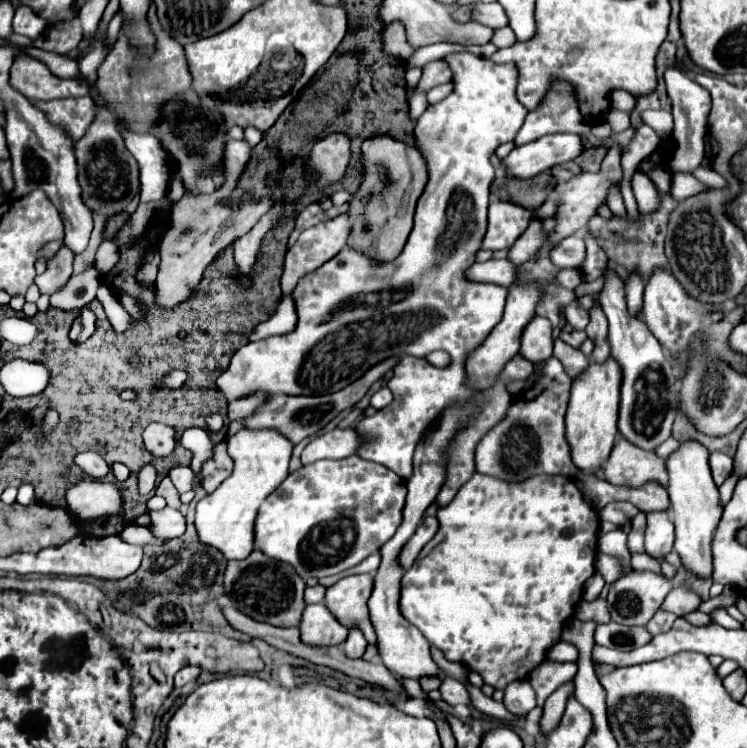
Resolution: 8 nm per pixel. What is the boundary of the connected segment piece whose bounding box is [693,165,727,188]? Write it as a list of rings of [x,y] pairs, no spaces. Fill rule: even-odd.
[[[702,165],[696,168],[693,175],[709,187],[725,188],[727,186],[726,180],[721,175],[712,169],[705,168]]]

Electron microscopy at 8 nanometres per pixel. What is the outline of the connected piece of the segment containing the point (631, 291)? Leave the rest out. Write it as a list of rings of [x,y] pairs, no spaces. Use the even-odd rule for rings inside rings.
[[[632,274],[626,280],[627,308],[632,316],[636,316],[638,310],[642,310],[642,290],[644,290],[644,280],[640,278],[640,274]]]

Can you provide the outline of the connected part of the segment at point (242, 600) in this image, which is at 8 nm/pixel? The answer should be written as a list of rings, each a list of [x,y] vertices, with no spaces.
[[[254,550],[246,560],[228,562],[224,572],[224,590],[236,602],[238,610],[246,616],[266,622],[272,626],[298,626],[304,612],[304,580],[296,574],[290,564],[266,558],[258,550]]]

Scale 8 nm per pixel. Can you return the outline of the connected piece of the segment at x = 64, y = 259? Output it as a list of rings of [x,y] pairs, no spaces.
[[[62,246],[56,258],[50,260],[48,270],[36,276],[36,286],[40,294],[54,294],[60,288],[64,288],[72,276],[72,262],[74,262],[74,254],[66,246]]]

